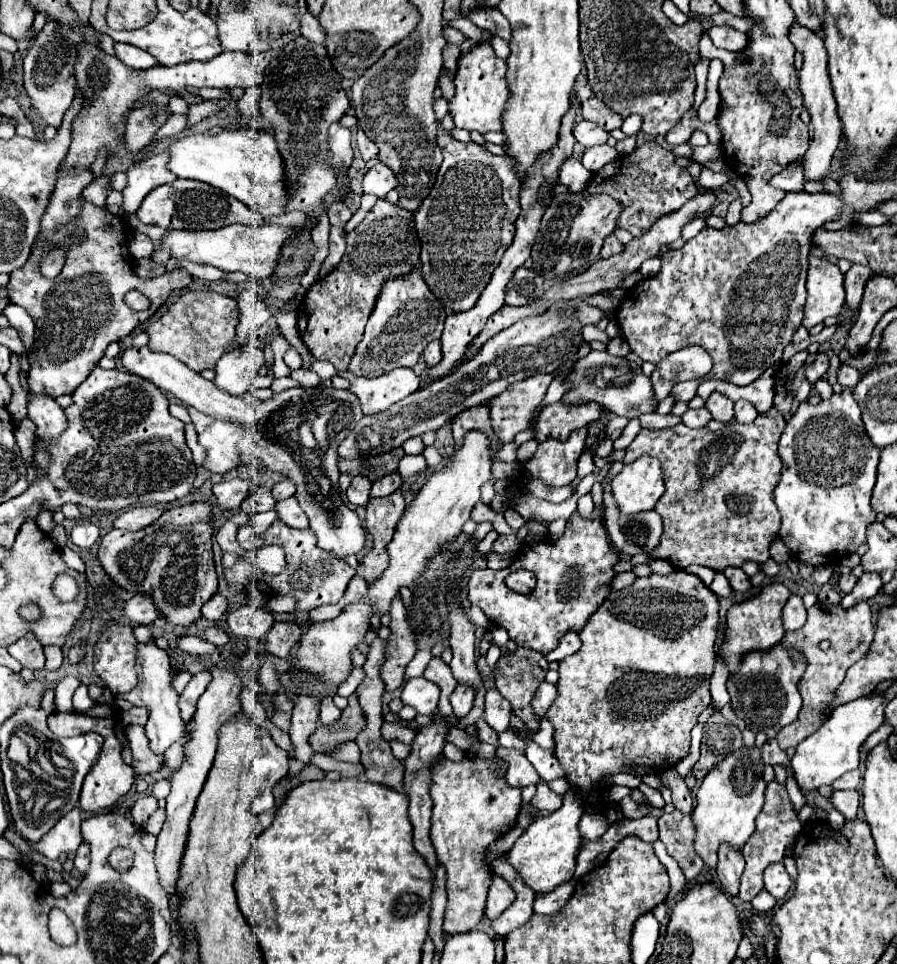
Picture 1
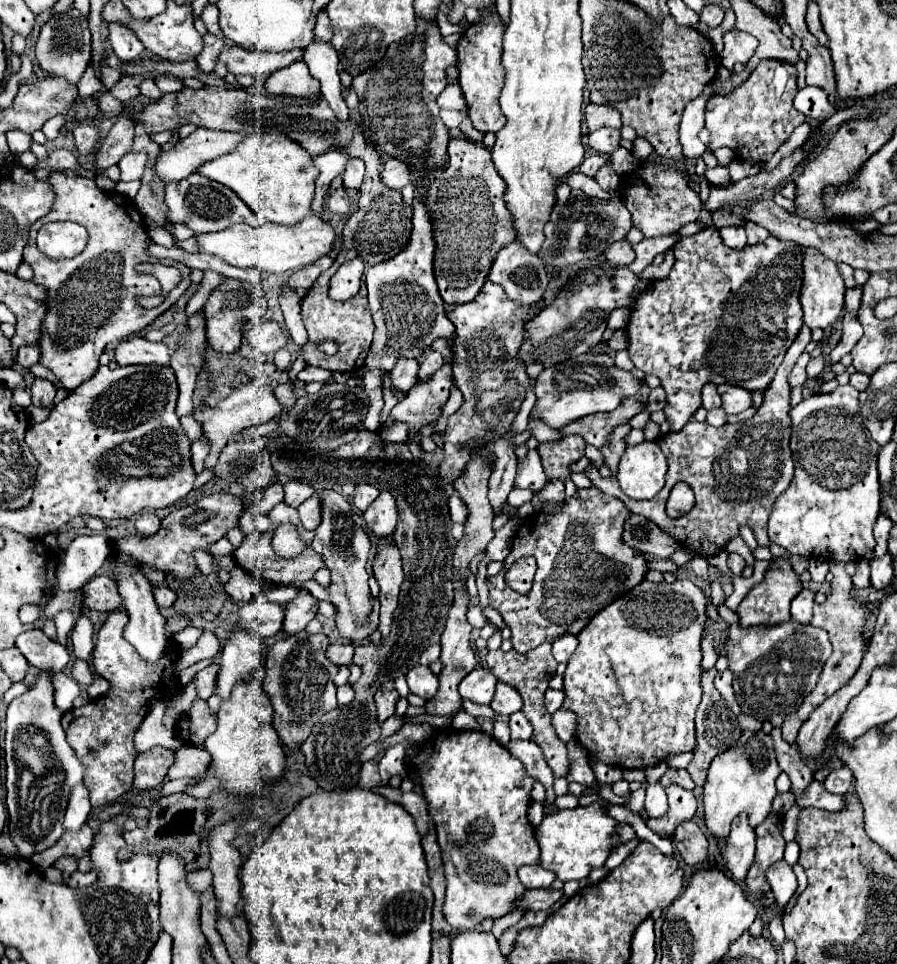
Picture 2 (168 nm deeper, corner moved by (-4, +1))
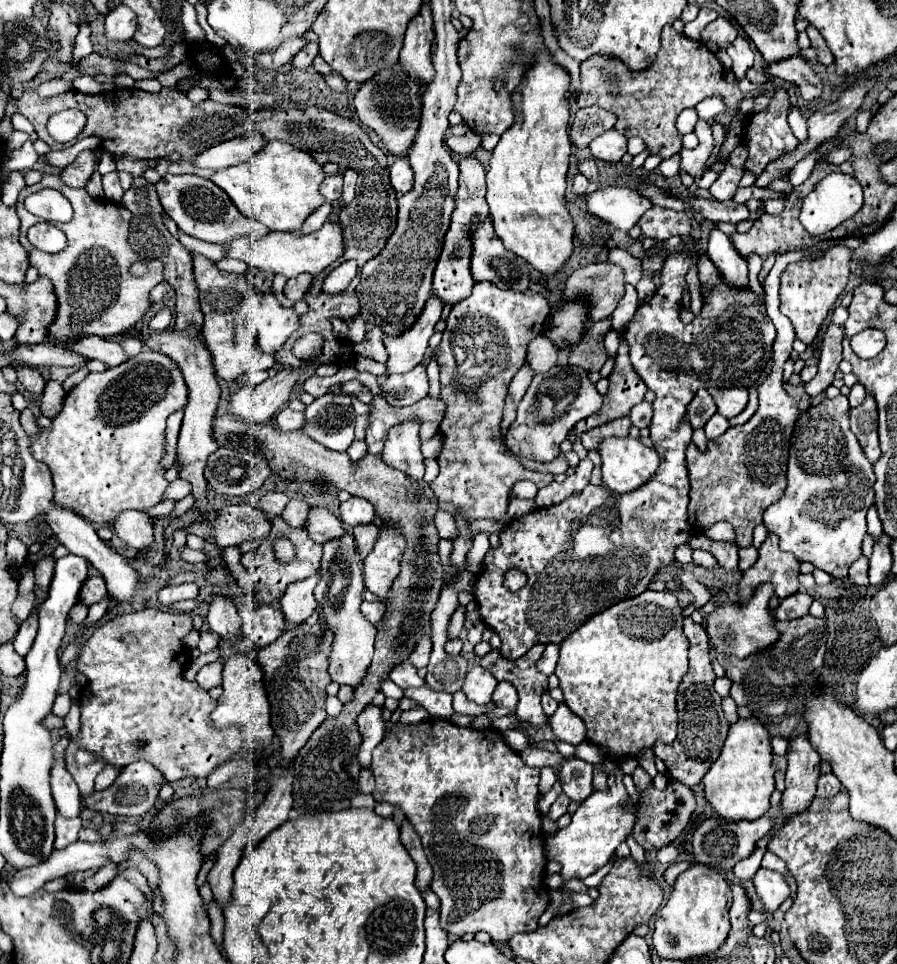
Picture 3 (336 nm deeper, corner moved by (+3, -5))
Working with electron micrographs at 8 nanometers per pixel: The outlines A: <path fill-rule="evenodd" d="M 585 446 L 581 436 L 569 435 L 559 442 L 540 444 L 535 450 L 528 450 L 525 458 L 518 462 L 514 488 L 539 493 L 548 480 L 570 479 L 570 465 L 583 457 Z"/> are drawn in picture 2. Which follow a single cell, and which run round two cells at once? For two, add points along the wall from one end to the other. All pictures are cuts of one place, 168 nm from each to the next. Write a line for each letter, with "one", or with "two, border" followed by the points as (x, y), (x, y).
A: two, border (537, 449), (541, 467), (548, 479)

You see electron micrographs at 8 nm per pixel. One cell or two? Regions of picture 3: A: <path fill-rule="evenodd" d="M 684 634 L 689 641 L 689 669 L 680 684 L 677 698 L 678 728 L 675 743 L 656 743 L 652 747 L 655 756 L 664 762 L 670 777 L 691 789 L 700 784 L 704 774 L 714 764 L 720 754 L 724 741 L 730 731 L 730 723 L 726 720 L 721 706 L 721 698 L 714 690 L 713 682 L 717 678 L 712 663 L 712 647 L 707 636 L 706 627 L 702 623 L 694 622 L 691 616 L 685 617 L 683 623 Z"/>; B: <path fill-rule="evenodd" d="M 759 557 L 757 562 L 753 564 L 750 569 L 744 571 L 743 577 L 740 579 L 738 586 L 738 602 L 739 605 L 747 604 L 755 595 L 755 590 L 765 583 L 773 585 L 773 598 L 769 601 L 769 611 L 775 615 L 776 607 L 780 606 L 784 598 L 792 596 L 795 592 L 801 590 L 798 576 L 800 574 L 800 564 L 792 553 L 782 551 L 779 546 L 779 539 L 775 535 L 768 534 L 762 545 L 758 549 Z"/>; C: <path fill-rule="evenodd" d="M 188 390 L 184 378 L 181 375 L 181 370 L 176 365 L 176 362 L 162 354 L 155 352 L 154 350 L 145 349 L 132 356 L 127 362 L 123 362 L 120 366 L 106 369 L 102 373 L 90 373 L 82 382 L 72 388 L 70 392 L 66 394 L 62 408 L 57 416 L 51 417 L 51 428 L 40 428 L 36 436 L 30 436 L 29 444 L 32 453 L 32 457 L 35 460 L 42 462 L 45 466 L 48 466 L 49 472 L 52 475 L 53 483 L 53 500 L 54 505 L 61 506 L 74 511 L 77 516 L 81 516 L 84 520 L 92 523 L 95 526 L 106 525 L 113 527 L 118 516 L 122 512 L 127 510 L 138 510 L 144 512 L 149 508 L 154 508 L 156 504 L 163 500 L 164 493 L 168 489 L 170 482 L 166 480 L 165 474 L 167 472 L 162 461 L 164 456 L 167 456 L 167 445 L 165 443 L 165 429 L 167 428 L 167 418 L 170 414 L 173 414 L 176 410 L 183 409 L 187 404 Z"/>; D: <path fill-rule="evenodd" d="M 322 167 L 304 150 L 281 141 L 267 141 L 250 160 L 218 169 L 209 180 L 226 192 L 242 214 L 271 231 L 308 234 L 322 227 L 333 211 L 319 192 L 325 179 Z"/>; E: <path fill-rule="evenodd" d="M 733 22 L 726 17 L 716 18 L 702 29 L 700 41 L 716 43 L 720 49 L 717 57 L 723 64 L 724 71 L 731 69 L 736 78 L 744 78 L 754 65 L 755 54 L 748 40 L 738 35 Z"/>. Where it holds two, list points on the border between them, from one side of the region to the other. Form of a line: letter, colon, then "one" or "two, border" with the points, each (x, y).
A: one
B: one
C: one
D: two, border (325, 204), (320, 205), (303, 221), (298, 228), (299, 231)
E: two, border (738, 36), (726, 49), (731, 68)

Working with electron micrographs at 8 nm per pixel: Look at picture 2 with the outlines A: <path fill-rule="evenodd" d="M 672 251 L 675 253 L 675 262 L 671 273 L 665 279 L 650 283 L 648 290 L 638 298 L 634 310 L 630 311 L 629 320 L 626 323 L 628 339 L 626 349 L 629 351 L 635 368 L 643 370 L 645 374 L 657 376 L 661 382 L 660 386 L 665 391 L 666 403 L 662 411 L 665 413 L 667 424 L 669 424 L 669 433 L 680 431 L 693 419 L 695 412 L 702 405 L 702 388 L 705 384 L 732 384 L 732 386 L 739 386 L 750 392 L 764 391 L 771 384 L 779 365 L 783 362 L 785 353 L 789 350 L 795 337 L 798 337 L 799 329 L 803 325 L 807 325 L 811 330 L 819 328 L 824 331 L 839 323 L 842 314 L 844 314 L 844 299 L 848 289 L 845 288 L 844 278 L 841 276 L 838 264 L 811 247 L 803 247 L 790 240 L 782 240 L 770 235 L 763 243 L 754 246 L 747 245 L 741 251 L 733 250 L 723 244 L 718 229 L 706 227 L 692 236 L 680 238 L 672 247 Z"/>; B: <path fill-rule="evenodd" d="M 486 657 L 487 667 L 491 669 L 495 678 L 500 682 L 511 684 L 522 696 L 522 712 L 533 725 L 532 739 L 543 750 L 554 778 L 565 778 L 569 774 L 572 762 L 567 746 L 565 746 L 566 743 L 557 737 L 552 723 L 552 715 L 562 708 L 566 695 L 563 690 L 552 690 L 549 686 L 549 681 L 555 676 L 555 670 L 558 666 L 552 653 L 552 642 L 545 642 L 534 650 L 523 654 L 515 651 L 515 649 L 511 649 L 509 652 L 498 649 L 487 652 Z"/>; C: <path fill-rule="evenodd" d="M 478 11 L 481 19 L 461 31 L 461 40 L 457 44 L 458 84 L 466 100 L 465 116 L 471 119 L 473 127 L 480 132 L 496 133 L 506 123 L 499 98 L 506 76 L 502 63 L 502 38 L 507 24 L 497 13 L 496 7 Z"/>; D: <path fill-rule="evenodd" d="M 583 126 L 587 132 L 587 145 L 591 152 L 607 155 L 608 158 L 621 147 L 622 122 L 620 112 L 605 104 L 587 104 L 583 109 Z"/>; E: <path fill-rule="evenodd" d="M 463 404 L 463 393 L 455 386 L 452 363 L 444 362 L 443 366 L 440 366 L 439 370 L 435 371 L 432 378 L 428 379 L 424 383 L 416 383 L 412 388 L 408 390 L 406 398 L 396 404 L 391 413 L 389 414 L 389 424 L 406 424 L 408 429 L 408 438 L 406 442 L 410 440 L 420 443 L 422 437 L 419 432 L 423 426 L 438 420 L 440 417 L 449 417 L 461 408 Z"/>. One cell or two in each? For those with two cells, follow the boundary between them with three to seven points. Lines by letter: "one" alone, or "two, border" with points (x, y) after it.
A: two, border (806, 247), (802, 254), (801, 285), (798, 294), (804, 324)
B: two, border (549, 689), (544, 693), (543, 703), (551, 715)
C: one
D: two, border (620, 129), (603, 126), (587, 133)
E: two, border (454, 383), (449, 388), (447, 400), (442, 406), (439, 417)

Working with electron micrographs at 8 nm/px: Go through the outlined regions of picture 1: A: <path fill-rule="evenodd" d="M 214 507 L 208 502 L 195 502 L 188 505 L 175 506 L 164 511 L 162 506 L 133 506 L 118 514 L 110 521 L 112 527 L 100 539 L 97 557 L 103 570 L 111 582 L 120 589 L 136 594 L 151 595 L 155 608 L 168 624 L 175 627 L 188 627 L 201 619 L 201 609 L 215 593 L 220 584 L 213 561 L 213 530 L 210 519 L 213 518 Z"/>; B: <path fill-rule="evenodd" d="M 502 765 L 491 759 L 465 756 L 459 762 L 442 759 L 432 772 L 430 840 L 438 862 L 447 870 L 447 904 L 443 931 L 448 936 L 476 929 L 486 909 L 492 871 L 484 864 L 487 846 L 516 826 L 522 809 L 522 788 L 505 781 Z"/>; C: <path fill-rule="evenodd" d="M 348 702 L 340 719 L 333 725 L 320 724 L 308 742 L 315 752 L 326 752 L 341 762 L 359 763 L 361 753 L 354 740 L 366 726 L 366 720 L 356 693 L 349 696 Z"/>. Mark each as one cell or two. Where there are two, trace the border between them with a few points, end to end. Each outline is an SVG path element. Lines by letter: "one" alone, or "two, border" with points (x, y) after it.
A: two, border (164, 512), (150, 524), (138, 530), (113, 528)
B: one
C: two, border (353, 740), (345, 741), (326, 752)

